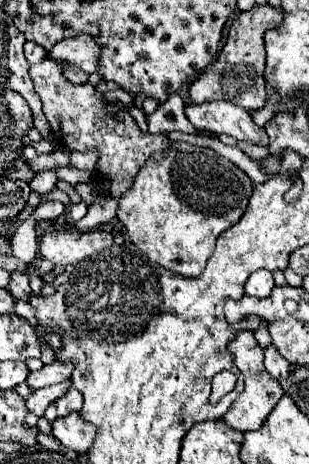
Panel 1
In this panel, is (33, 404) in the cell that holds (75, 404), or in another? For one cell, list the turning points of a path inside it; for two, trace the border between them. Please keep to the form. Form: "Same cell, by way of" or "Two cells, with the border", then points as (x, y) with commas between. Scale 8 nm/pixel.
Two cells, with the border (44, 416), (45, 410), (53, 402), (56, 402), (59, 398), (61, 398), (61, 396), (64, 396), (72, 387)

